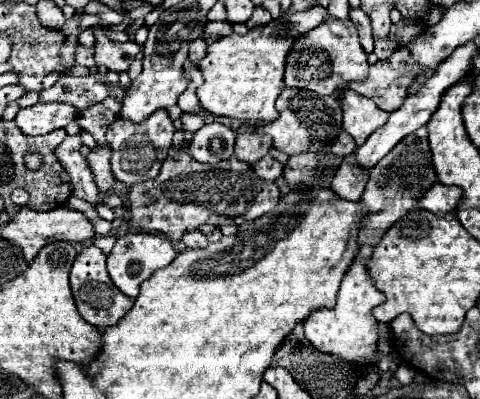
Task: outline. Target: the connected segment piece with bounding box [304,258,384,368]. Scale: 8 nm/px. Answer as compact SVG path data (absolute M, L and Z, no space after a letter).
M360 258L352 262L348 272L342 278L338 290L338 302L334 308L318 308L304 320L304 334L310 344L322 352L336 354L346 362L356 362L366 368L366 362L376 362L376 320L370 316L372 308L384 302L384 294L376 288L374 280L368 276L366 266Z

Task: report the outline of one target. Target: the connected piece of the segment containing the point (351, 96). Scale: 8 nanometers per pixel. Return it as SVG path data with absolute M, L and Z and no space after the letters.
M352 90L344 92L342 112L344 130L356 140L356 144L364 144L366 138L382 128L390 118L390 112L380 110L370 98L364 98Z

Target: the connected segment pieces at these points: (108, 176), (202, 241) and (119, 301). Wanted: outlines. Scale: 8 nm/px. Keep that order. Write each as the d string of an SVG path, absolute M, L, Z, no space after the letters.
M96 146L90 152L88 162L90 162L90 168L94 172L98 190L100 192L108 192L110 186L112 186L112 182L114 182L114 176L112 176L112 170L110 170L110 146L106 146L106 148Z
M192 230L192 232L186 232L186 236L182 238L182 242L188 246L188 248L206 248L210 242L208 238L200 232L200 230Z
M86 246L76 256L72 272L70 272L70 286L72 286L74 302L78 306L80 316L96 328L106 328L108 324L116 324L116 320L120 320L124 316L124 312L128 312L128 308L132 308L132 298L124 296L114 286L114 282L108 276L108 270L106 270L106 254L96 246Z

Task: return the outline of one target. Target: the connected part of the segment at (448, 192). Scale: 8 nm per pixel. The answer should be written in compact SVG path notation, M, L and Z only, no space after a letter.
M436 182L422 198L420 208L434 212L436 216L444 216L448 212L456 212L458 204L462 202L462 188L458 186L446 186Z

